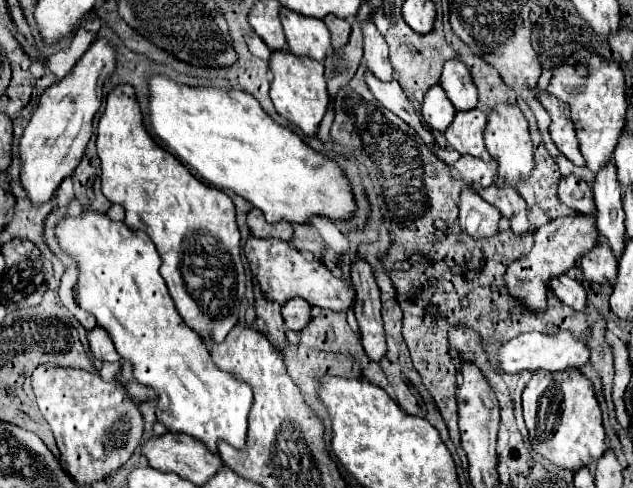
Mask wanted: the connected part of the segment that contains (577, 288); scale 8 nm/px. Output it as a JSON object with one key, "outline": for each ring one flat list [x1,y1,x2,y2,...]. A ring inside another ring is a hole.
{"outline":[[569,275,551,277,549,289,559,297,559,301,563,301,565,305,569,305,577,311,583,311,587,307,587,297,585,297,583,285]]}

